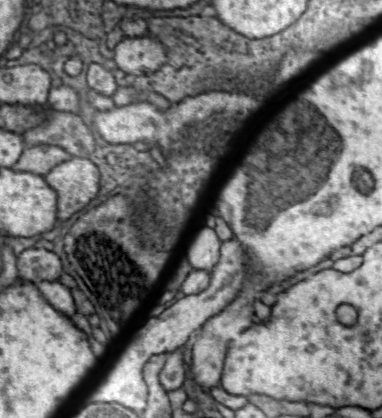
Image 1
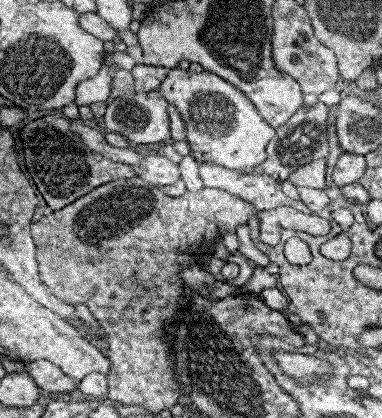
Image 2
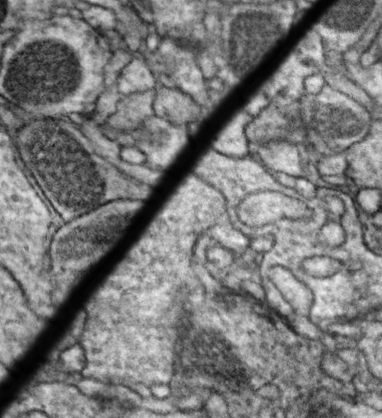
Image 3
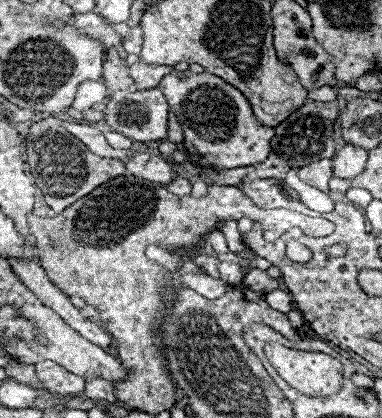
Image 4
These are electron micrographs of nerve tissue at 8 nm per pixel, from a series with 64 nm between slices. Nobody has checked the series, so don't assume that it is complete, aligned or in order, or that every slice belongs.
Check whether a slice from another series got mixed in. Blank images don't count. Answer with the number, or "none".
1

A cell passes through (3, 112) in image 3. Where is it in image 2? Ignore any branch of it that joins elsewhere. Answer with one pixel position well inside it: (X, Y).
(9, 117)

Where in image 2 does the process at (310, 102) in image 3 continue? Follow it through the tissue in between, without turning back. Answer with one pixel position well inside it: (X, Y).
(360, 127)

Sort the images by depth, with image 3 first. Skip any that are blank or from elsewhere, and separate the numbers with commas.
3, 2, 4

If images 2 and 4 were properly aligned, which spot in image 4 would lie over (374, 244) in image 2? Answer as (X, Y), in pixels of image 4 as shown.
(374, 244)

